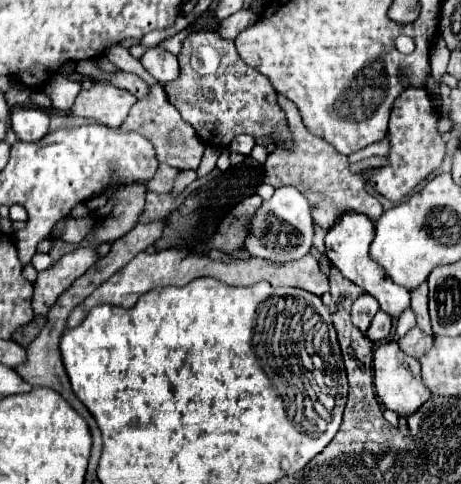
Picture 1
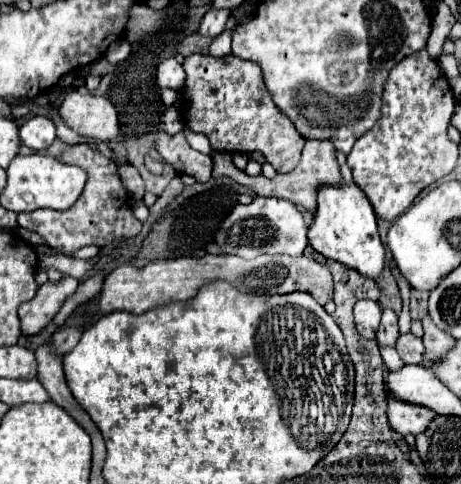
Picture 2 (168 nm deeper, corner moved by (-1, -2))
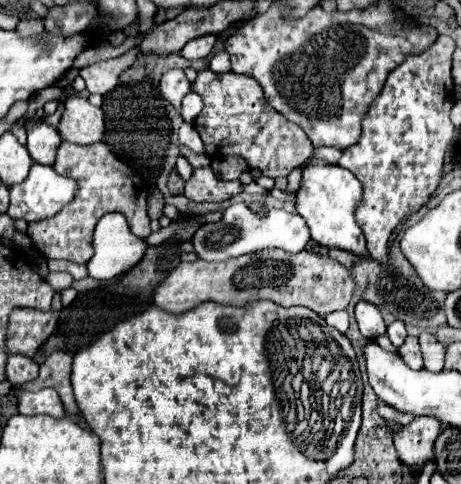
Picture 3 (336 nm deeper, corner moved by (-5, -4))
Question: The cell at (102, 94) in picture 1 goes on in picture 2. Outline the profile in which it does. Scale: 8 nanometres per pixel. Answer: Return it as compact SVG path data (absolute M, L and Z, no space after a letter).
M72 91L60 105L64 123L76 133L94 139L116 139L120 135L120 113L106 95L82 95Z

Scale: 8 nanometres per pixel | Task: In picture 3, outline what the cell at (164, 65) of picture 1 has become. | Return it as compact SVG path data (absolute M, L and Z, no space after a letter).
M182 69L166 71L160 79L160 93L164 99L168 99L180 111L180 103L182 103L184 95L190 93L190 83L188 83L184 71Z

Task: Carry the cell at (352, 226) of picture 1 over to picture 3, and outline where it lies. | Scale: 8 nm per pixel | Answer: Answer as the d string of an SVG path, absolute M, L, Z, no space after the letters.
M308 159L302 165L302 183L296 193L296 211L308 221L312 239L324 247L348 249L356 255L368 255L364 233L354 219L356 205L362 199L360 181L340 165L332 165L322 159Z

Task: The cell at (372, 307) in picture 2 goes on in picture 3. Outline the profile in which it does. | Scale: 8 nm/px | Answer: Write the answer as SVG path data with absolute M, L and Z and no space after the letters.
M360 301L360 303L356 305L356 321L358 321L360 333L362 333L366 339L376 339L378 335L386 333L384 319L382 319L378 307L372 305L372 303Z

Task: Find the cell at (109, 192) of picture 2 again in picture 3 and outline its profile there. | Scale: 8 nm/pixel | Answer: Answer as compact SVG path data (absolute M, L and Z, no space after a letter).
M102 141L92 145L62 143L58 149L58 161L54 165L54 171L58 175L68 175L70 179L80 181L80 191L76 191L74 199L52 219L36 221L28 225L28 237L46 259L66 259L74 263L88 263L90 257L94 255L94 247L92 247L94 227L102 215L112 211L120 211L128 219L130 229L138 237L144 239L150 235L146 185L132 167L128 167L126 163L122 163L110 153L106 143Z

